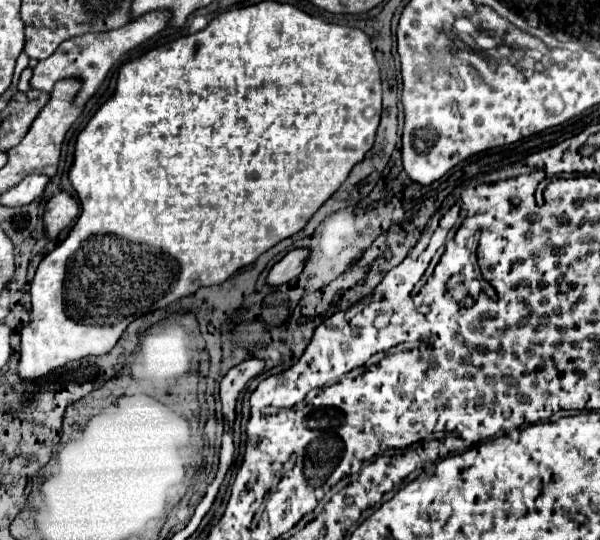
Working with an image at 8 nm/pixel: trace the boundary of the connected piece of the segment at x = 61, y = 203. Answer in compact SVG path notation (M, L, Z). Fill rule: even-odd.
M60 192L48 200L46 212L44 212L44 224L50 240L56 240L58 234L76 220L76 216L80 214L80 206L78 210L76 206L78 206L76 200L66 192Z

